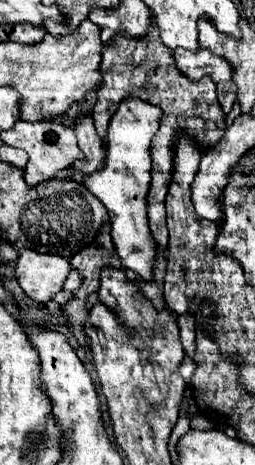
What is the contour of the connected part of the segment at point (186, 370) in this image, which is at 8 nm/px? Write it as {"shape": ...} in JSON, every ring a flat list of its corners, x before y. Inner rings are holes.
{"shape":[[184,354,184,360,182,360,182,364,178,366,178,374,180,374,184,380,190,380,192,374,194,374,194,366,196,366,196,362,194,362,190,356]]}

